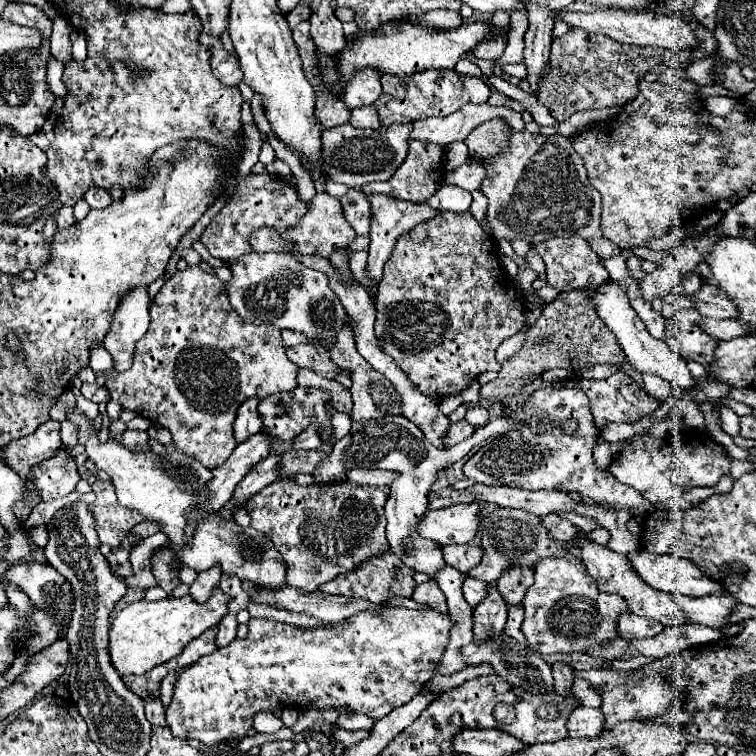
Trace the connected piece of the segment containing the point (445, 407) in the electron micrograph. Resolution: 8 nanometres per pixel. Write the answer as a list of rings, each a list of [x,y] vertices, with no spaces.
[[[452,395],[452,397],[444,397],[444,399],[440,399],[440,409],[446,413],[446,415],[450,415],[456,407],[460,407],[462,405],[462,399],[460,399],[460,395]]]

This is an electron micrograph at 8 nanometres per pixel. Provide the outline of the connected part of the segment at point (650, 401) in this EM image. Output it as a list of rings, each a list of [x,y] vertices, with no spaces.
[[[622,371],[610,375],[608,379],[602,379],[602,381],[576,379],[576,381],[566,381],[564,385],[580,387],[586,393],[586,397],[590,397],[590,411],[594,415],[594,425],[598,429],[602,429],[608,421],[616,421],[616,423],[636,423],[640,417],[644,417],[648,413],[654,413],[660,407],[658,399],[650,397],[636,381],[632,381]]]

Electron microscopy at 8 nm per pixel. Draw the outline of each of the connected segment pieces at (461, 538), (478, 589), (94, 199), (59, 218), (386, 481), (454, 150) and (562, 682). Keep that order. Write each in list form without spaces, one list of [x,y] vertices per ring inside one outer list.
[[[464,503],[452,505],[438,511],[428,511],[418,523],[420,535],[432,539],[440,545],[450,543],[470,543],[478,533],[480,525],[480,505]]]
[[[466,577],[462,591],[464,591],[464,597],[470,603],[470,607],[476,607],[486,597],[486,583],[480,583],[476,579]]]
[[[98,187],[88,189],[86,195],[84,195],[84,199],[86,199],[86,203],[88,203],[92,209],[104,209],[104,207],[108,207],[108,203],[112,203],[110,193],[104,191],[104,189],[98,189]]]
[[[62,207],[58,213],[56,213],[56,227],[58,229],[66,229],[70,225],[74,225],[74,215],[72,215],[72,209],[70,207]]]
[[[352,469],[346,473],[346,479],[360,485],[390,485],[396,475],[390,471],[372,471],[372,469]]]
[[[456,141],[444,149],[444,157],[446,157],[446,161],[444,161],[446,171],[452,171],[452,169],[460,167],[462,163],[466,163],[470,159],[470,153],[468,153],[468,147],[464,141]]]
[[[557,662],[552,665],[552,673],[556,692],[563,697],[568,697],[567,691],[571,689],[575,678],[574,670],[567,664]]]

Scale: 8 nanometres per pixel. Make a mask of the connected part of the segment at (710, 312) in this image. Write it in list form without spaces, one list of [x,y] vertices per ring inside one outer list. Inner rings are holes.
[[[702,285],[696,293],[688,295],[694,301],[694,309],[702,317],[712,319],[734,319],[736,317],[736,305],[728,299],[724,299],[722,291],[716,291],[712,285]]]

